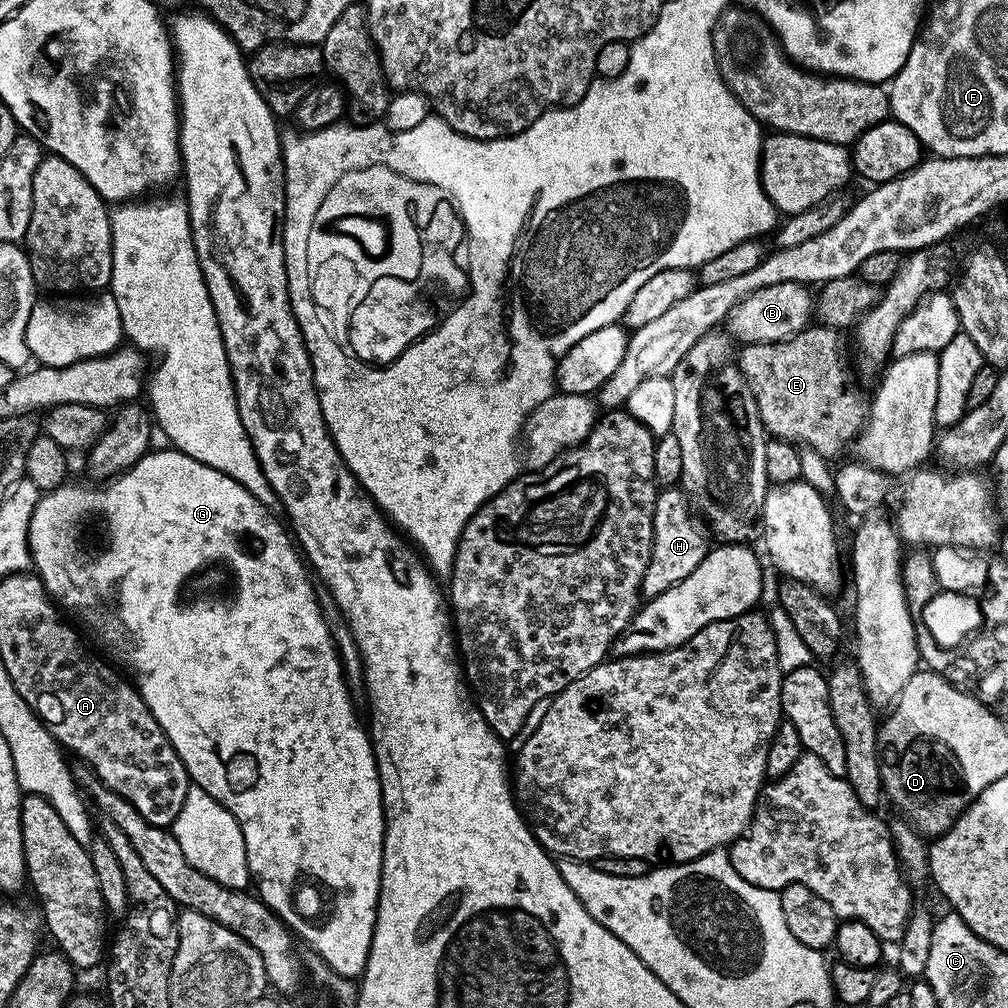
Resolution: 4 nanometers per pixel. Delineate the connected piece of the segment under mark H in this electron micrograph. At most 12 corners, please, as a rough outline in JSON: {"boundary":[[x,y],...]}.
{"boundary":[[661,487],[654,506],[648,598],[694,574],[709,533],[683,488]]}

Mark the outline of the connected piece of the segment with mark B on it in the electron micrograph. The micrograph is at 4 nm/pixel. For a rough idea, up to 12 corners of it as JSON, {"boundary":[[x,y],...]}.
{"boundary":[[805,285],[754,290],[730,310],[741,345],[797,336],[814,316]]}

